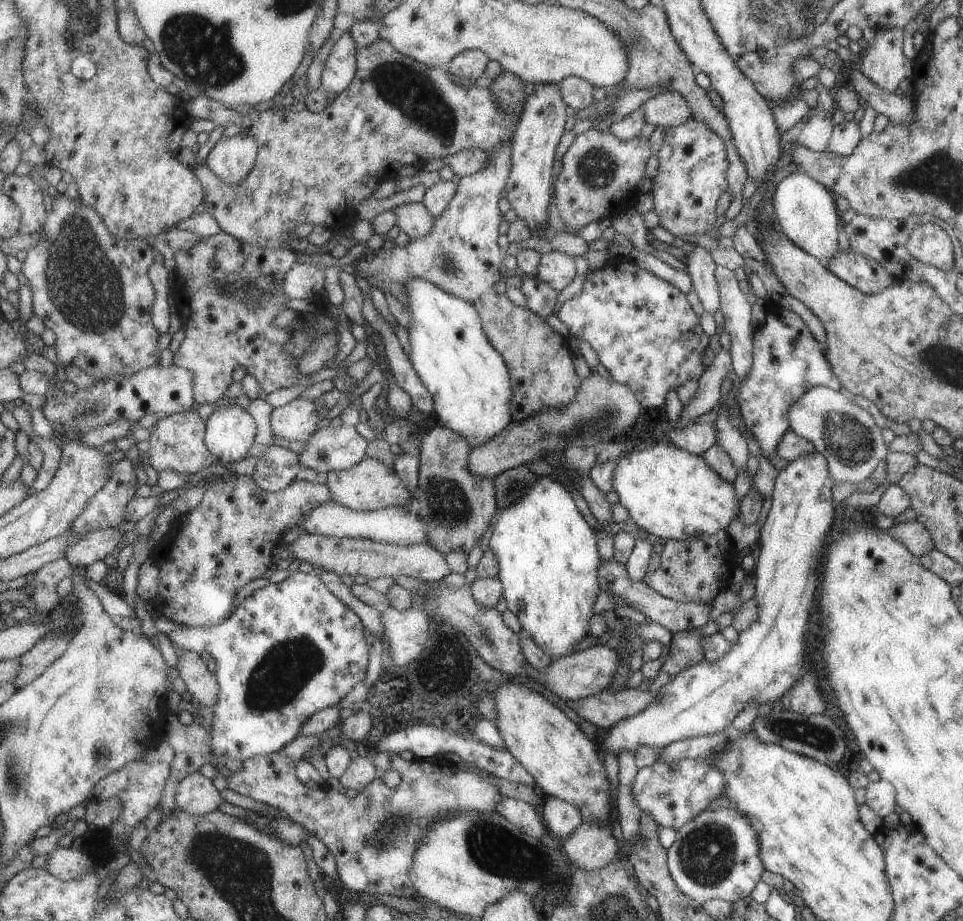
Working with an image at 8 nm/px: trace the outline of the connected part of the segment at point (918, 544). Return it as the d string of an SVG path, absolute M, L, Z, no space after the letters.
M915 519L896 522L886 529L912 554L920 557L933 548L932 537L927 528Z

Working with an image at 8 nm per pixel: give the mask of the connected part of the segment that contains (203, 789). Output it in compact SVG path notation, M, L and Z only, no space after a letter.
M194 770L177 783L174 801L177 809L190 815L202 815L217 809L224 799L219 796L211 779Z

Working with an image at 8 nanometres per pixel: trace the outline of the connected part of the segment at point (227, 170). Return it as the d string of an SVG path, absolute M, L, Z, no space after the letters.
M239 133L223 137L209 150L205 162L213 174L226 183L239 182L248 176L253 166L258 144L250 135Z

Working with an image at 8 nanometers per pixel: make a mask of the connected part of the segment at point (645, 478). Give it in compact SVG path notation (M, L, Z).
M657 441L647 448L638 446L622 455L616 460L612 482L612 490L619 497L618 503L627 509L629 520L657 541L684 541L699 535L710 535L718 530L726 530L727 525L738 518L740 513L733 482L722 479L701 455L694 455L665 441Z

